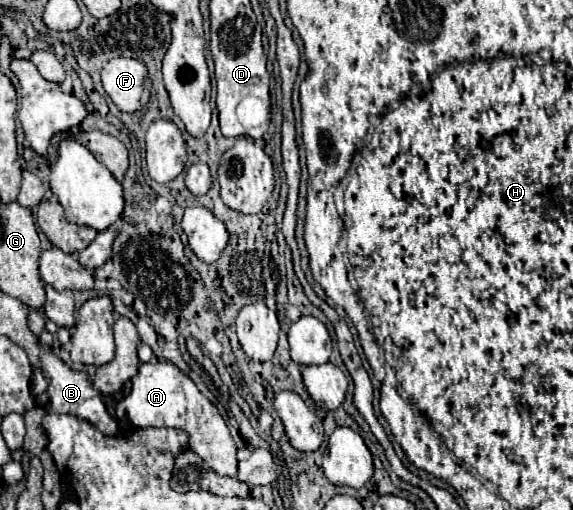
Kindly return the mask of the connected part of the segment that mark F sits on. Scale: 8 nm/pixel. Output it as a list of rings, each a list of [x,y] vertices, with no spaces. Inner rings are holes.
[[[114,58],[102,70],[102,86],[120,112],[136,112],[148,104],[152,82],[140,60]]]

